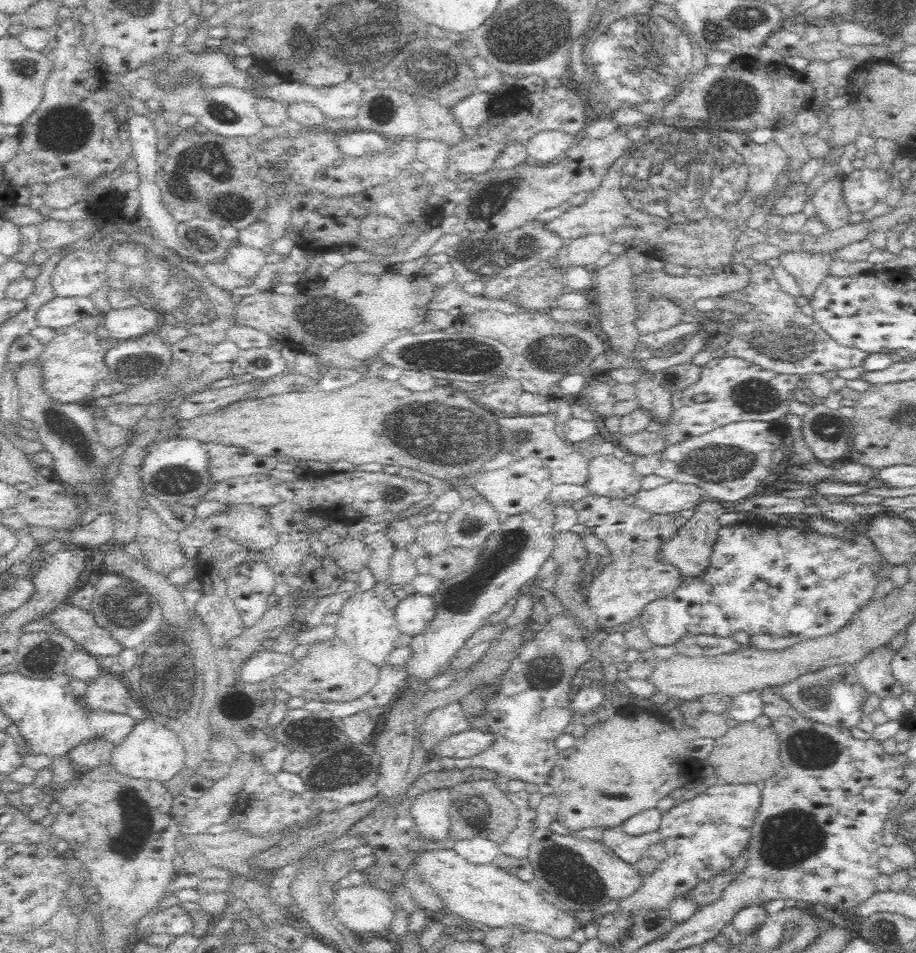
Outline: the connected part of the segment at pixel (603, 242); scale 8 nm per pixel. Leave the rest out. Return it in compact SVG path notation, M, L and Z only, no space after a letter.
M589 234L582 238L569 240L568 258L572 267L588 266L609 252L612 244L599 234Z

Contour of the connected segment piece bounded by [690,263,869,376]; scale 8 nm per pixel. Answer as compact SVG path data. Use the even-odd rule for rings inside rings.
M757 263L749 271L751 277L746 288L728 293L732 300L738 300L737 319L730 322L735 324L735 327L730 332L734 337L733 340L724 347L718 346L713 351L698 351L690 360L692 364L701 367L715 358L740 357L761 366L764 370L772 369L780 374L797 376L822 374L828 370L838 372L838 370L844 370L844 368L863 366L864 359L869 355L867 352L838 344L819 324L808 318L813 313L811 304L794 302L794 300L800 300L798 283L783 267L780 265Z

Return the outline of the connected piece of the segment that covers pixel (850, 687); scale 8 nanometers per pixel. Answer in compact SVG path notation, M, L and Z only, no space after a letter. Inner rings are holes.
M836 665L804 673L793 681L775 686L775 692L787 699L795 709L807 719L823 725L851 729L864 716L861 712L867 699L867 691L857 677L855 665Z

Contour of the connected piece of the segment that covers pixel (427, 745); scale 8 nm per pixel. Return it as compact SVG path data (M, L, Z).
M453 702L429 712L421 726L421 744L430 753L442 739L470 728L460 702Z

